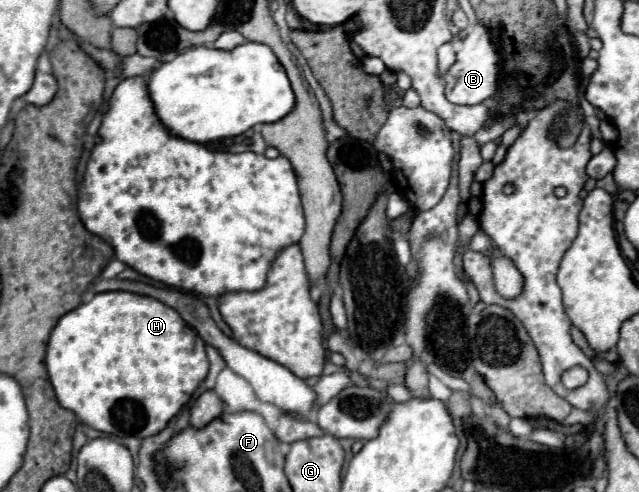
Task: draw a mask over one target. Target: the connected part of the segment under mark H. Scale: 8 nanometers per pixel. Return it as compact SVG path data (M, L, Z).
M100 292L58 320L48 340L46 368L58 402L72 410L80 422L114 436L146 438L158 434L206 378L204 348L196 330L188 328L180 314L160 300L134 292Z

